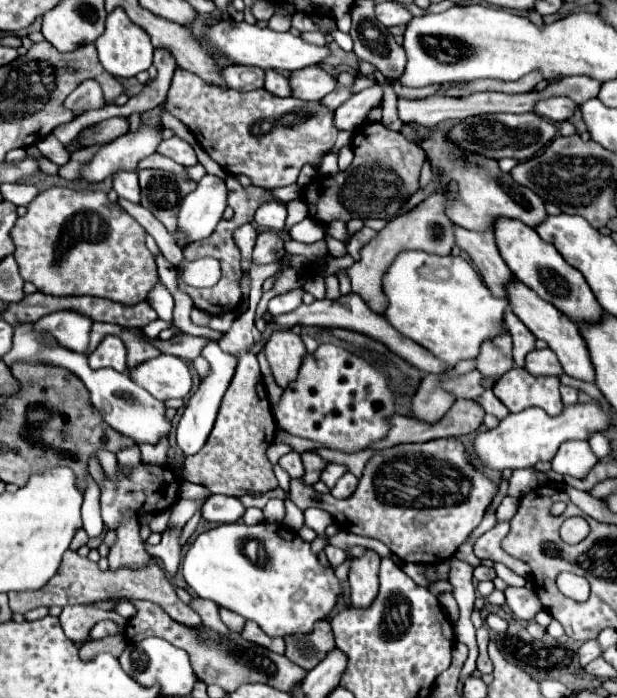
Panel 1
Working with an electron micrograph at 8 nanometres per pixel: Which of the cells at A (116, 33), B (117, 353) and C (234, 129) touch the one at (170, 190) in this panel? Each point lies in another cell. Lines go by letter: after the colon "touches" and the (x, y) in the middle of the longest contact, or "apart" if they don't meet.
A: apart
B: apart
C: apart

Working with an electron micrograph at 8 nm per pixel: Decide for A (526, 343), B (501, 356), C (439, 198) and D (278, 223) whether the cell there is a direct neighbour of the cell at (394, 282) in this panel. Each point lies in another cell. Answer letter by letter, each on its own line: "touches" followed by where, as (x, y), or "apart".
A: touches (503, 317)
B: touches (486, 341)
C: touches (394, 259)
D: apart

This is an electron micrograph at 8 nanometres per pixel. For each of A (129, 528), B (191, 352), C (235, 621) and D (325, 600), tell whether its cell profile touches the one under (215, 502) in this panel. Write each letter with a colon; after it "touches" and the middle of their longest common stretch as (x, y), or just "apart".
A: apart
B: apart
C: apart
D: touches (230, 522)

